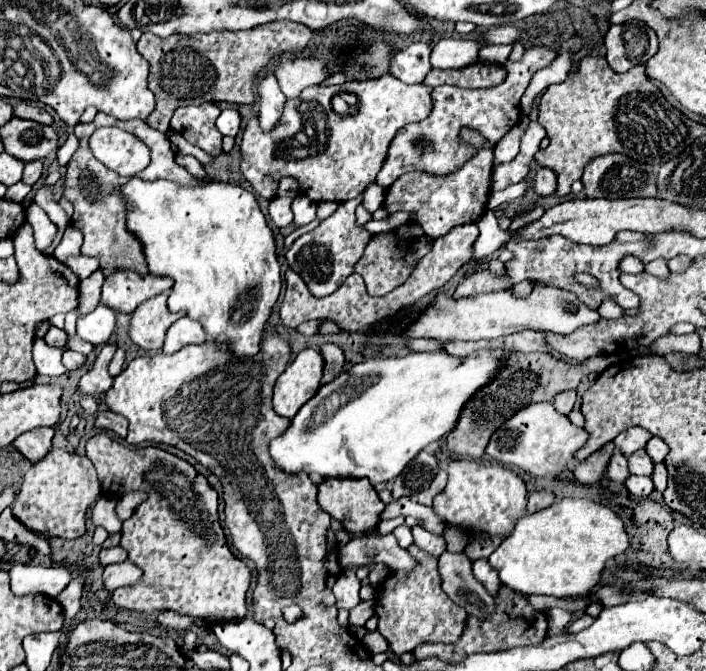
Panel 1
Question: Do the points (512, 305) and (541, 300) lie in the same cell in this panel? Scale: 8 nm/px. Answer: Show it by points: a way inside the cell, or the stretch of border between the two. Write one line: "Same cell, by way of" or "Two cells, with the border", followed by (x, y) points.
Same cell, by way of (527, 307)

